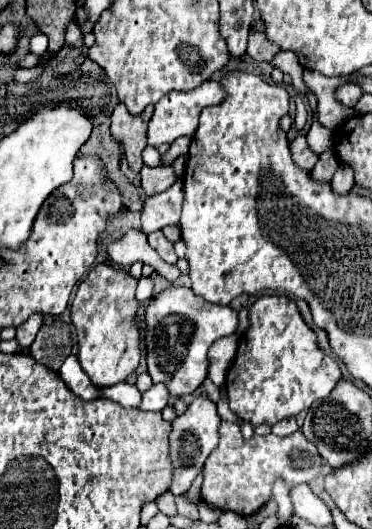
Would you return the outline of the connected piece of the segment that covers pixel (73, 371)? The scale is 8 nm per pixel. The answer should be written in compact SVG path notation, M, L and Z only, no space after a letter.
M72 354L66 358L66 362L62 364L62 368L58 370L58 376L66 382L66 386L76 394L80 396L82 400L94 400L100 396L100 388L96 388L88 374L82 370L78 358Z

